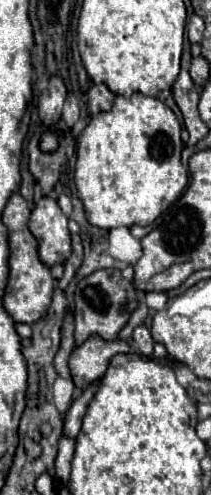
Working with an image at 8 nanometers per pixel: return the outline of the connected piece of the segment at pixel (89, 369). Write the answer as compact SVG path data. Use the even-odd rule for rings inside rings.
M91 337L81 347L75 347L69 359L75 385L83 389L85 385L99 381L105 375L111 357L117 353L129 353L129 345L121 339L103 341L99 337Z

